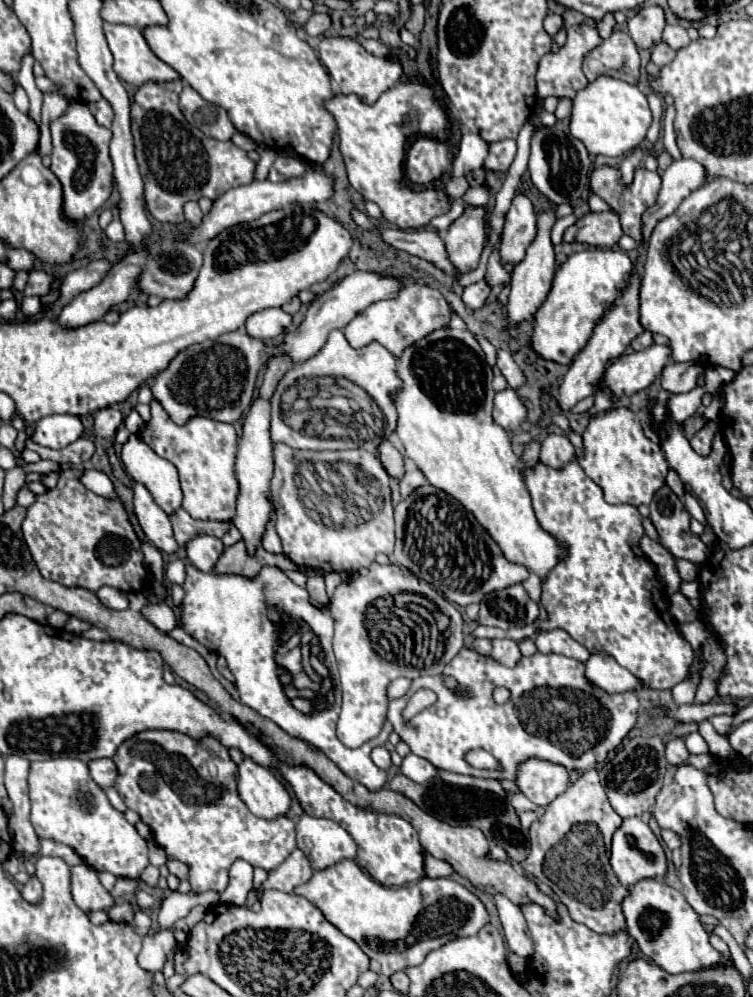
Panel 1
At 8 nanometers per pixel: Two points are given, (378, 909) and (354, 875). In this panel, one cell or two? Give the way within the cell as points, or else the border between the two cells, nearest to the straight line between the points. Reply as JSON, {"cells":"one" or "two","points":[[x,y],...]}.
{"cells":"one","points":[[362,895]]}

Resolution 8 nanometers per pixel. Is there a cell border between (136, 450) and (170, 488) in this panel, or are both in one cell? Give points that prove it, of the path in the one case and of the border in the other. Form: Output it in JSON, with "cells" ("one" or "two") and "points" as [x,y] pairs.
{"cells":"one","points":[[147,470]]}

